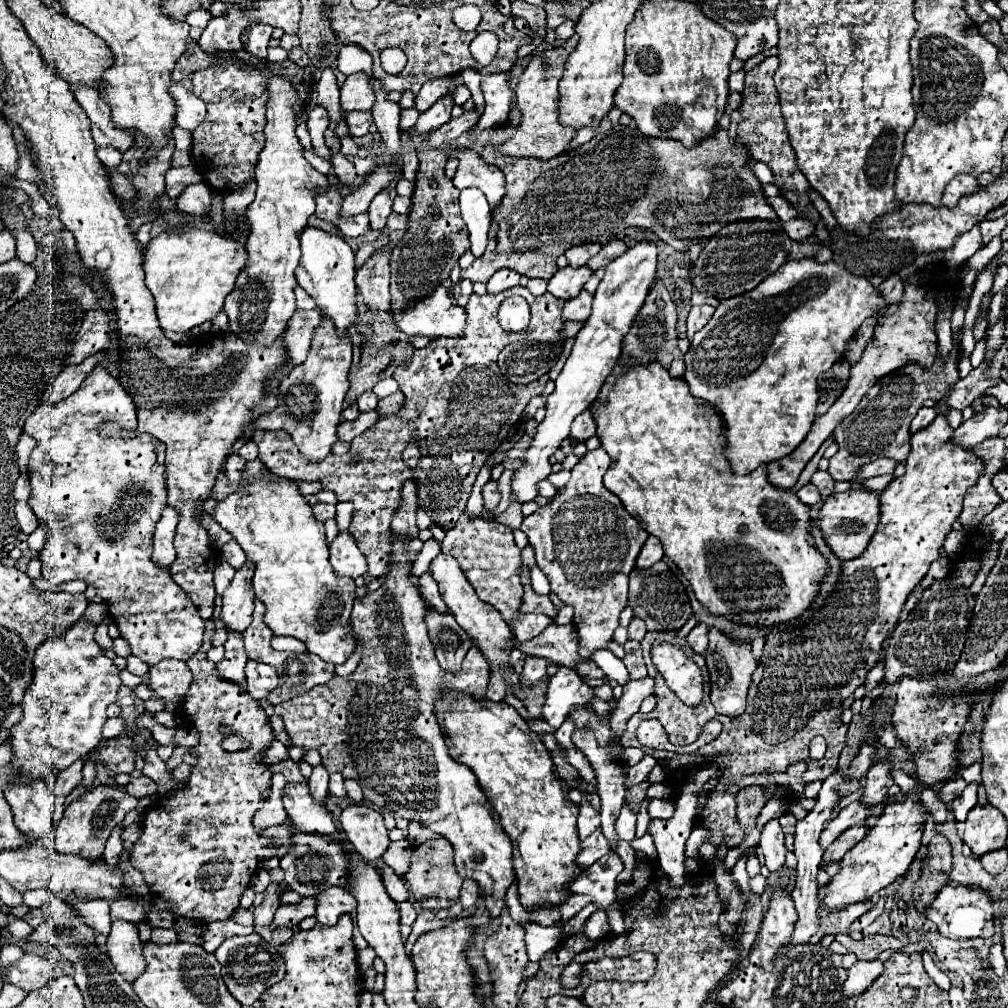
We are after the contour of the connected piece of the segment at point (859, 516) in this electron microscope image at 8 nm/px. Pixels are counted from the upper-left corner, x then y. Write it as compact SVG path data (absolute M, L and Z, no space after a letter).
M866 487L858 491L832 493L820 509L820 527L822 527L824 539L842 561L854 559L864 553L868 541L878 529L878 523L880 523L880 493L870 491Z

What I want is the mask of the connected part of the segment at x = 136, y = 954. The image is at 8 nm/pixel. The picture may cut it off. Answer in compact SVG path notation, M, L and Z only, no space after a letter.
M124 919L112 921L112 931L106 941L108 957L116 965L116 969L132 983L146 967L142 957L142 941L138 937L138 929L134 923Z

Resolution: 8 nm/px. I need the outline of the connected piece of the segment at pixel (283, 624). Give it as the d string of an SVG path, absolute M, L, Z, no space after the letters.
M260 459L248 461L242 471L242 481L238 489L218 503L212 515L242 547L246 559L254 563L254 591L256 597L266 605L264 623L272 629L274 635L290 635L306 643L308 651L318 655L328 663L344 663L356 649L354 639L350 637L350 611L354 603L354 579L334 575L334 569L328 561L328 543L324 535L324 523L312 515L312 507L306 497L300 493L296 479L278 477L272 471L264 469Z

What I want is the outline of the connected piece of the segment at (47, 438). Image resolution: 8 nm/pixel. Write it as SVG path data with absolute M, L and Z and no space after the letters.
M96 367L94 371L90 371L90 375L86 375L86 379L82 381L82 387L78 391L74 391L74 395L70 395L68 399L64 399L62 403L56 403L56 405L50 403L44 403L40 405L28 419L26 419L26 425L24 425L24 431L28 435L32 435L38 445L36 449L32 451L30 455L30 463L28 463L28 475L30 475L30 499L28 499L28 505L32 507L34 515L38 517L38 521L42 525L48 527L48 541L44 545L40 552L40 560L42 562L42 577L48 580L52 585L60 585L60 583L66 583L66 581L72 581L72 579L82 579L86 581L88 585L92 585L96 589L96 595L102 597L102 601L106 603L106 609L108 609L108 615L110 619L116 623L116 627L120 629L120 637L130 645L132 649L132 655L140 657L142 661L146 661L148 665L154 665L162 659L180 659L180 661L188 661L196 651L200 651L202 647L202 639L204 639L204 631L206 631L206 623L204 619L198 615L198 609L190 603L188 595L182 591L182 587L178 587L172 577L170 577L170 571L168 567L160 565L160 563L154 563L152 561L152 539L154 539L154 531L150 531L150 527L146 527L146 523L142 523L142 520L155 521L160 518L160 513L164 511L167 501L167 486L164 481L164 467L158 465L156 461L156 443L158 439L154 439L152 435L148 433L140 433L132 439L120 439L120 437L100 437L100 429L102 425L106 423L118 423L120 429L124 431L136 431L136 407L132 403L132 399L128 397L128 393L120 387L120 383L104 369L104 367Z

